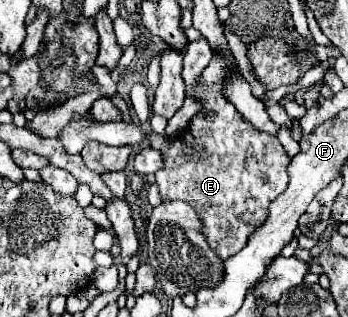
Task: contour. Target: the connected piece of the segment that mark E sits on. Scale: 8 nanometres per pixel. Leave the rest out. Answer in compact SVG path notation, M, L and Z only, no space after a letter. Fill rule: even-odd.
M222 54L222 62L214 56L206 72L202 72L202 84L194 88L194 98L202 100L204 110L194 116L188 132L172 138L170 144L164 144L154 132L148 133L151 147L164 156L164 168L156 172L162 200L188 202L202 220L208 244L222 260L246 246L246 232L262 226L268 216L268 204L288 186L286 168L290 164L280 140L242 120L238 110L218 92L218 76L222 76L222 68L230 68L230 60L232 54ZM206 112L212 112L212 118L204 118Z

